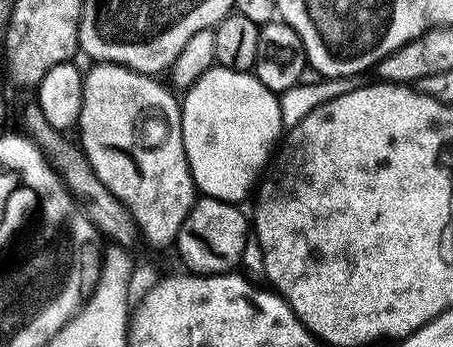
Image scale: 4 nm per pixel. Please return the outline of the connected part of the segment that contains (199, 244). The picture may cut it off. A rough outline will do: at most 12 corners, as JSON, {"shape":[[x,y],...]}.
{"shape":[[200,195],[174,247],[192,273],[235,272],[249,216]]}

